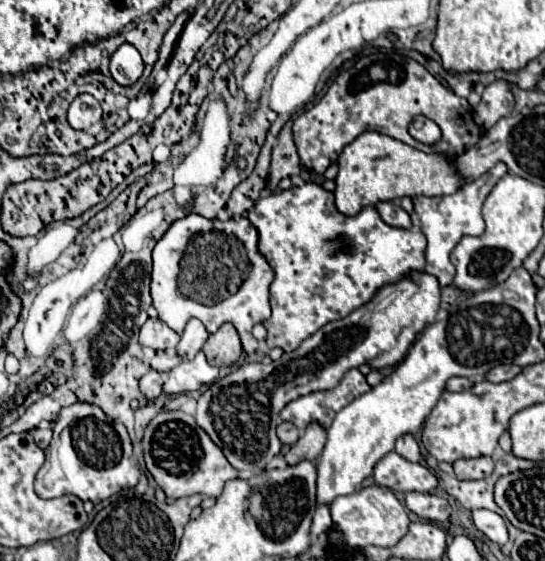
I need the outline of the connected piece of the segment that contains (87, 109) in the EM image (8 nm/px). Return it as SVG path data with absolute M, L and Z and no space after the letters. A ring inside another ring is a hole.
M79 94L71 102L67 118L75 130L87 130L101 120L101 106L91 94Z

